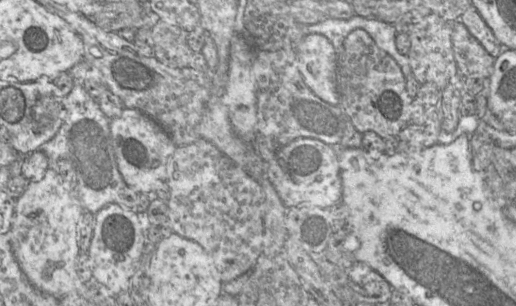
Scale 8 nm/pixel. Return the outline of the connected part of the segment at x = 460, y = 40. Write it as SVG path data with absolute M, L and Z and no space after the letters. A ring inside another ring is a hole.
M460 21L452 23L452 45L459 73L463 77L490 77L495 58Z

